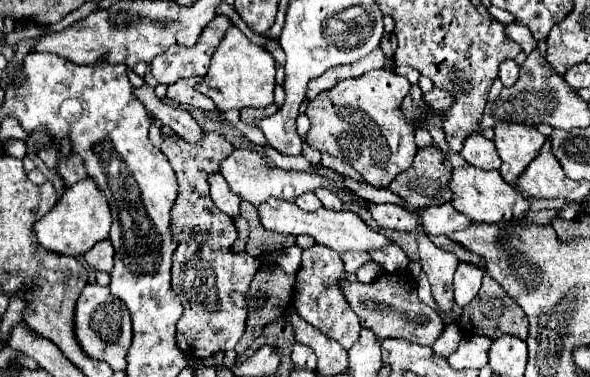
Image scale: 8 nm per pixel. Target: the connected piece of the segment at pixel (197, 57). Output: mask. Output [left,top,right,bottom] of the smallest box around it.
[150,16,232,84]

